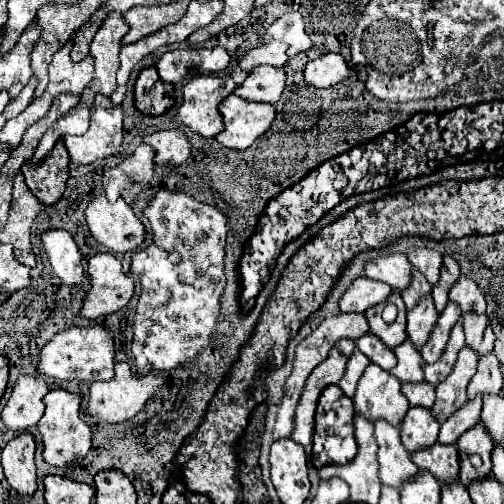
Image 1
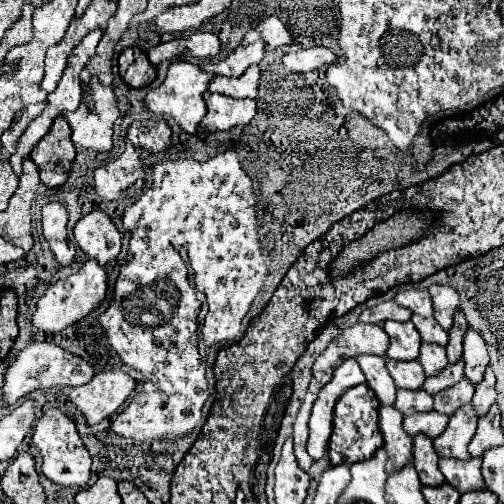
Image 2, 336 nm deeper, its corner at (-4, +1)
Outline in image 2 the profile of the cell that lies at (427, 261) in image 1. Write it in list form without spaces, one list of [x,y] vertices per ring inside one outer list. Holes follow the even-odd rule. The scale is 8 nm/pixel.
[[[432,284],[428,290],[432,296],[432,304],[434,304],[434,318],[440,322],[444,330],[450,330],[452,316],[460,306],[458,292],[446,284]]]

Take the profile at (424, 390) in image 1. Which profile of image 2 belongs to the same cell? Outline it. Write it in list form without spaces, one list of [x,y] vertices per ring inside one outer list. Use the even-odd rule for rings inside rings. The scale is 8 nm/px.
[[[414,412],[412,416],[404,418],[404,430],[414,436],[414,434],[428,434],[430,438],[436,438],[444,432],[448,424],[448,416],[440,412]]]

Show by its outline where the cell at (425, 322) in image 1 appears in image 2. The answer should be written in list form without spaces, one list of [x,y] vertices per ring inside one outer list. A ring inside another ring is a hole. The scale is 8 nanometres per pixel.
[[[422,344],[418,362],[422,364],[426,376],[438,374],[448,364],[448,360],[446,360],[446,348],[440,346],[440,344]]]

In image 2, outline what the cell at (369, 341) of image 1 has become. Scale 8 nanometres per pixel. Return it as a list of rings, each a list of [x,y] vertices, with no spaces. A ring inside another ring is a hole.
[[[386,358],[386,366],[390,376],[394,378],[398,388],[420,388],[424,384],[424,370],[420,368],[420,362],[398,362],[392,358]]]

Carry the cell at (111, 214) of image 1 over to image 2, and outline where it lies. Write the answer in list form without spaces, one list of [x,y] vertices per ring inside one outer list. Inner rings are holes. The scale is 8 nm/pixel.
[[[96,210],[76,222],[74,238],[82,252],[98,260],[100,264],[106,264],[118,256],[124,232],[116,228],[106,212]]]

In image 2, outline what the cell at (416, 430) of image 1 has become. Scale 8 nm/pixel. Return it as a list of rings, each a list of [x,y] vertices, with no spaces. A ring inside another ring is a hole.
[[[414,436],[414,468],[422,484],[438,486],[444,482],[442,472],[438,470],[438,456],[432,440],[428,436]]]

